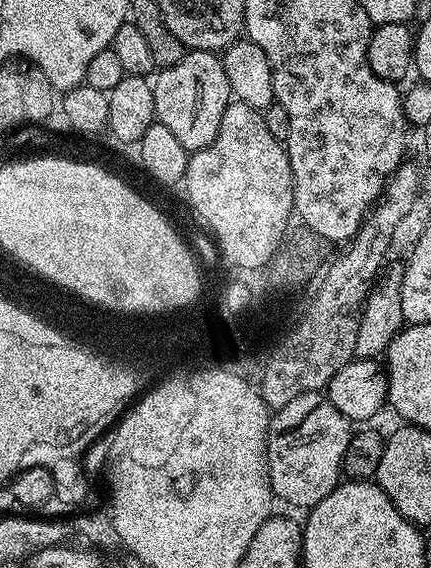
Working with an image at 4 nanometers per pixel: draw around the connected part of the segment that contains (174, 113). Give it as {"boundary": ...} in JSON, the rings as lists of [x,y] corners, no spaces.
{"boundary":[[[190,50],[175,65],[162,67],[152,80],[156,122],[167,125],[187,152],[198,151],[219,133],[219,121],[231,101],[231,85],[227,81],[225,64],[214,52]]]}

